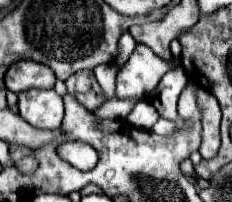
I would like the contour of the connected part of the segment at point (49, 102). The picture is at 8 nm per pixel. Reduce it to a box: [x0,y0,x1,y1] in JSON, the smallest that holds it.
[19,89,63,129]

